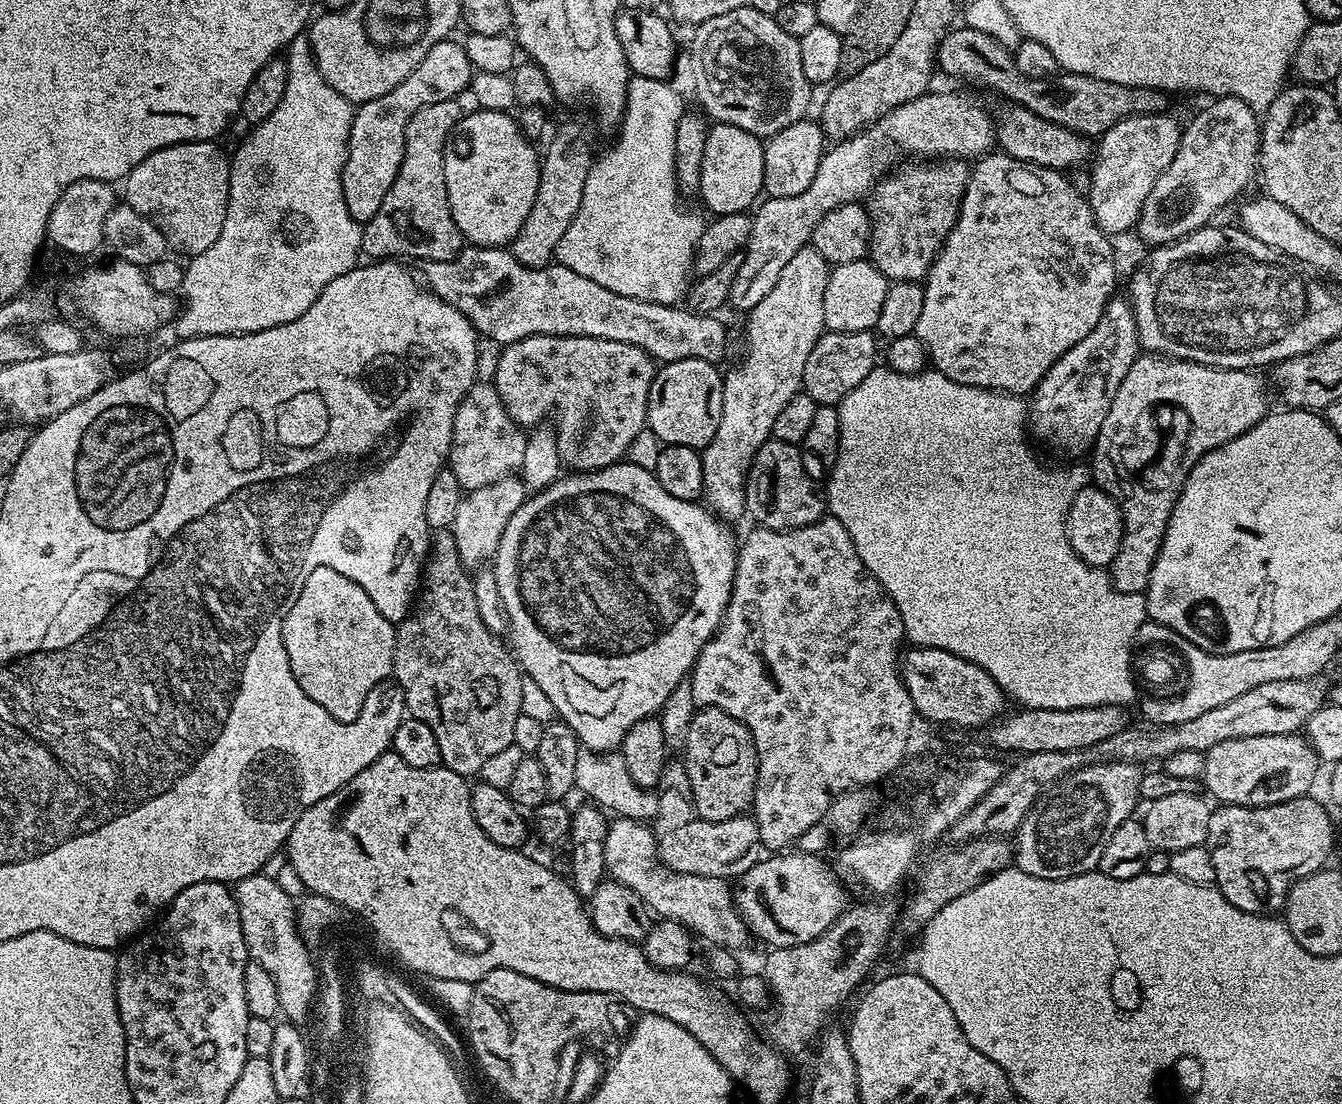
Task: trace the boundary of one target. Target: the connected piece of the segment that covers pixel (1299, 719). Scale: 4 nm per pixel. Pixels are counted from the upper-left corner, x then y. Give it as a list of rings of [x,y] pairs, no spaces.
[[[1323,679],[1291,680],[1290,682],[1266,682],[1266,686],[1258,686],[1254,690],[1246,690],[1246,694],[1238,694],[1238,698],[1230,698],[1230,702],[1222,702],[1222,706],[1214,706],[1214,710],[1206,710],[1206,714],[1198,714],[1198,718],[1190,718],[1190,722],[1181,724],[1157,724],[1135,728],[1129,726],[1123,732],[1106,738],[1106,742],[1098,742],[1082,750],[1046,750],[1030,752],[1019,757],[1020,760],[1012,769],[1001,775],[1000,781],[990,788],[958,822],[954,822],[950,836],[953,841],[963,842],[977,840],[980,836],[1011,837],[1022,822],[1022,818],[1034,806],[1034,802],[1043,792],[1047,792],[1053,784],[1057,784],[1064,776],[1074,770],[1084,768],[1088,764],[1105,764],[1121,760],[1127,764],[1148,766],[1151,760],[1163,762],[1170,754],[1178,750],[1198,750],[1209,752],[1218,742],[1230,742],[1236,738],[1258,738],[1270,734],[1290,736],[1299,733],[1307,725],[1311,716],[1326,703],[1326,684]]]

